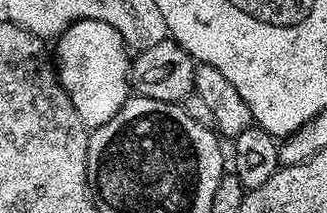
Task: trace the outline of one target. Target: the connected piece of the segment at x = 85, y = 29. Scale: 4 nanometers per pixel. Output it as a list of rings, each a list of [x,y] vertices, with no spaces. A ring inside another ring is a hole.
[[[85,18],[73,22],[63,34],[59,34],[56,45],[58,45],[58,58],[56,54],[58,80],[68,92],[80,120],[88,128],[108,124],[108,120],[112,120],[112,116],[120,112],[120,108],[132,94],[130,81],[132,58],[120,32],[116,32],[112,24]]]

